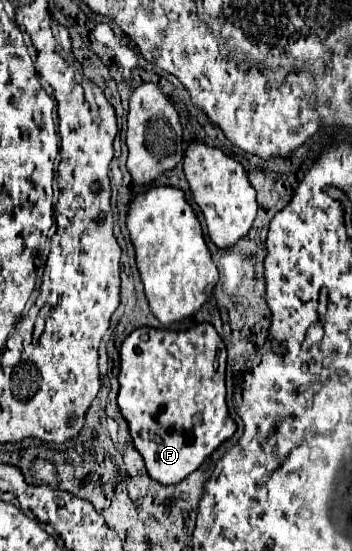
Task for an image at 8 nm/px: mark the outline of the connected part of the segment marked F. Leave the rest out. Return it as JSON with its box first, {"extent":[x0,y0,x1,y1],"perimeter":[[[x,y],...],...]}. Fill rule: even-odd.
{"extent":[118,323,236,485],"perimeter":[[[200,323],[186,333],[140,327],[120,347],[118,405],[130,425],[134,447],[144,457],[148,475],[160,485],[178,485],[194,473],[204,459],[236,433],[236,423],[226,405],[226,347],[210,323]]]}

